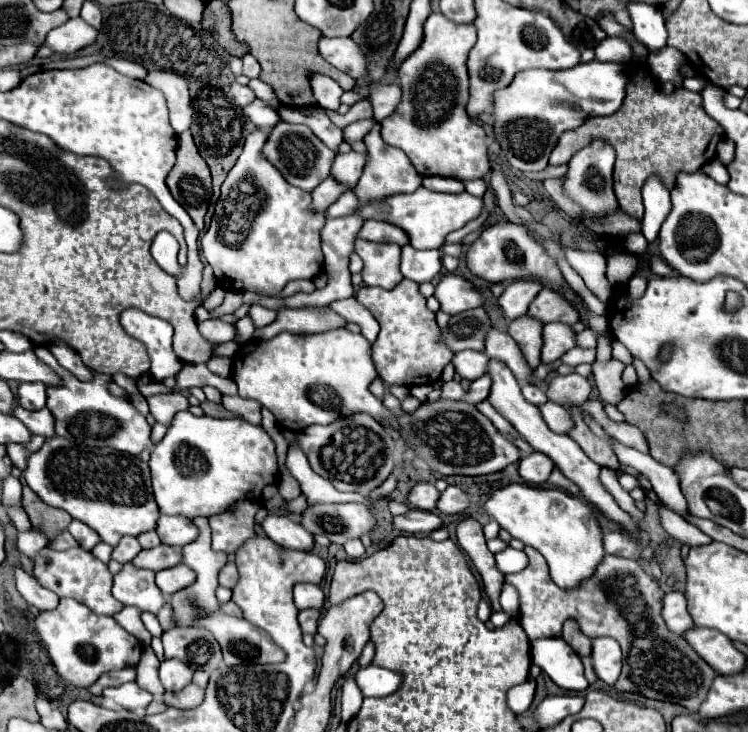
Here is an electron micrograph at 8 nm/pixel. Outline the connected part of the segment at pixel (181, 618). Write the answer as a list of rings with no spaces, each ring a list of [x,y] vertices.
[[[193,518],[193,524],[199,528],[199,536],[197,536],[195,542],[183,546],[181,552],[183,552],[183,564],[187,564],[197,574],[197,580],[189,588],[183,588],[183,590],[171,594],[171,598],[169,598],[169,604],[173,608],[173,616],[175,616],[177,626],[199,626],[201,618],[211,616],[213,612],[217,612],[221,608],[219,600],[215,598],[215,590],[219,586],[217,584],[217,572],[227,562],[227,554],[215,552],[211,548],[211,530],[209,530],[209,520],[207,518]]]

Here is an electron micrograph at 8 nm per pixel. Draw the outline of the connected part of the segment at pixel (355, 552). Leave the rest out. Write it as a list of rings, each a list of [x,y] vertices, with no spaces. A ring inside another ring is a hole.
[[[349,540],[349,542],[345,544],[345,552],[347,552],[347,556],[349,556],[351,560],[357,560],[357,558],[361,558],[361,556],[365,554],[365,548],[363,548],[361,540]]]

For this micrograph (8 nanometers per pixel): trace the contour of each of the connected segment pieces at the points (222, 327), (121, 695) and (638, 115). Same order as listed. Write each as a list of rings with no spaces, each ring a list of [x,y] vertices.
[[[219,318],[199,323],[198,329],[213,344],[223,344],[223,342],[229,342],[233,338],[233,326],[221,322]]]
[[[135,682],[129,684],[121,684],[117,688],[105,688],[103,690],[105,698],[113,698],[119,706],[123,706],[125,710],[135,710],[135,708],[147,708],[149,702],[153,700],[153,696],[145,690],[141,690]]]
[[[631,64],[627,68],[629,84],[623,106],[613,116],[595,116],[587,120],[579,130],[565,132],[559,138],[559,144],[551,152],[549,164],[561,166],[571,160],[581,148],[589,146],[593,140],[609,142],[617,152],[615,162],[615,196],[623,212],[631,218],[643,218],[641,188],[649,176],[657,176],[669,190],[675,186],[675,176],[679,172],[697,172],[707,162],[707,144],[709,160],[715,158],[715,146],[725,136],[725,130],[711,120],[701,106],[701,96],[687,88],[677,88],[671,94],[665,94],[657,84],[657,78],[643,64]]]

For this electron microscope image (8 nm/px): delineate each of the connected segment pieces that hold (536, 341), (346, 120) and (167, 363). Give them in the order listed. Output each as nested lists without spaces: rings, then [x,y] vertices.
[[[519,316],[509,324],[509,336],[519,344],[529,368],[539,366],[539,348],[541,348],[541,324],[529,316]]]
[[[365,98],[365,100],[357,102],[357,104],[353,104],[345,116],[339,116],[339,114],[335,114],[335,112],[331,112],[331,110],[327,110],[327,114],[329,114],[329,118],[333,120],[333,124],[335,124],[335,126],[345,128],[345,126],[347,126],[347,124],[351,124],[351,122],[373,118],[373,106],[371,106],[369,98]]]
[[[135,308],[121,312],[119,322],[131,338],[145,344],[147,354],[151,358],[149,372],[155,382],[173,378],[183,368],[183,362],[171,350],[171,336],[173,336],[171,324],[167,324],[161,318],[153,318],[141,310],[135,310]]]

